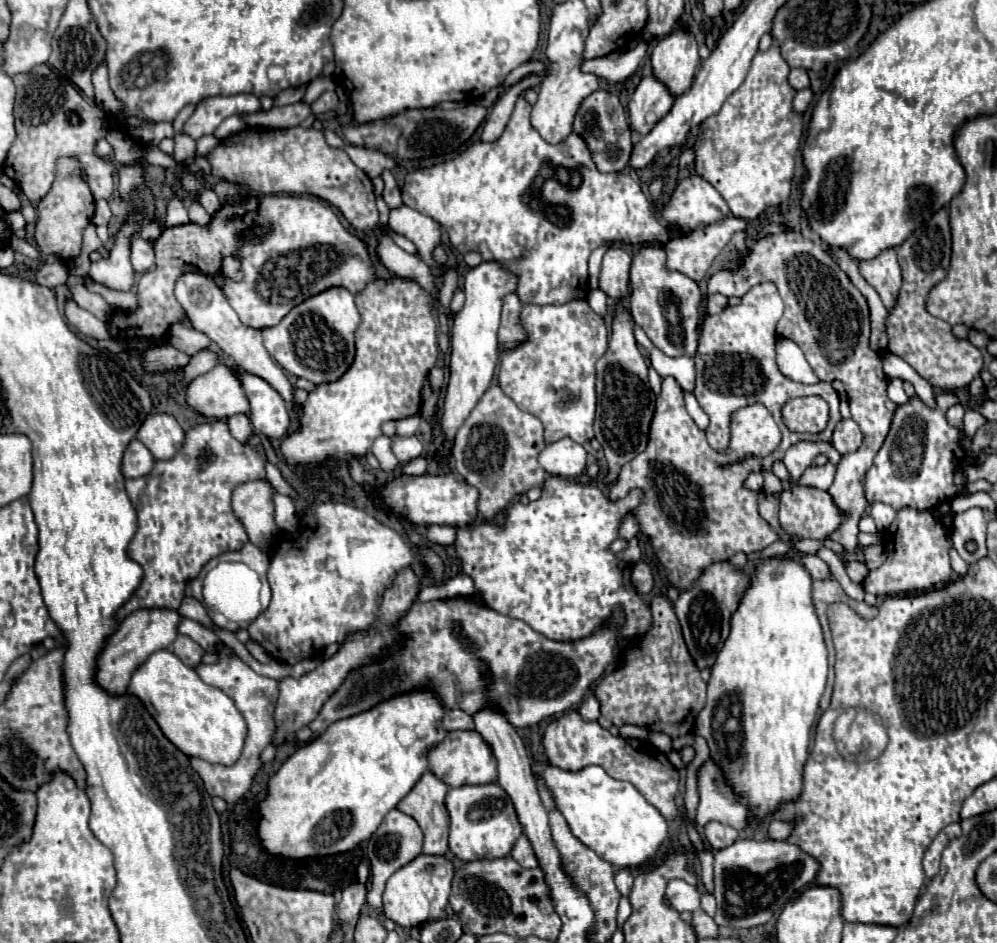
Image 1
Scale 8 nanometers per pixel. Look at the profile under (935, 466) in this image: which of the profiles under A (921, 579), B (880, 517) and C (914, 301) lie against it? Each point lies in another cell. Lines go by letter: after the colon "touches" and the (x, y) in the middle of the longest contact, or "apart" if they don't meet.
A: touches (915, 508)
B: touches (884, 503)
C: touches (945, 390)

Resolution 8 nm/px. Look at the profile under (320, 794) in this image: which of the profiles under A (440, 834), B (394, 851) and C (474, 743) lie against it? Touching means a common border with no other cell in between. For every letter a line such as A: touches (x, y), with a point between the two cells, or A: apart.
A: touches (411, 788)
B: touches (379, 824)
C: touches (430, 749)

